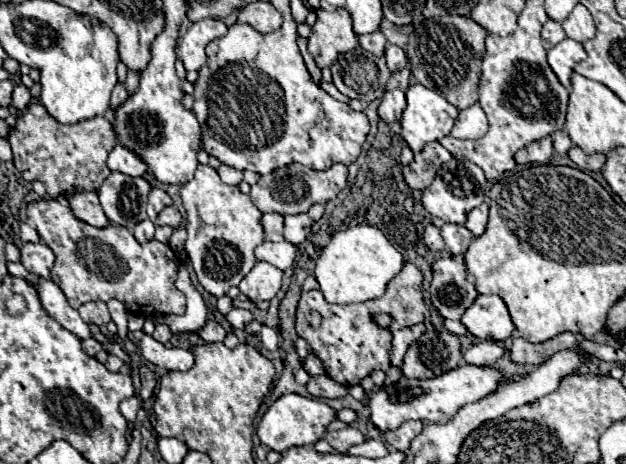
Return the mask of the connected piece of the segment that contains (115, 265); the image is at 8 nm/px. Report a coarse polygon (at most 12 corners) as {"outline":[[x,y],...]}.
{"outline":[[58,200],[28,206],[72,308],[116,298],[184,314],[168,244],[94,228]]}

